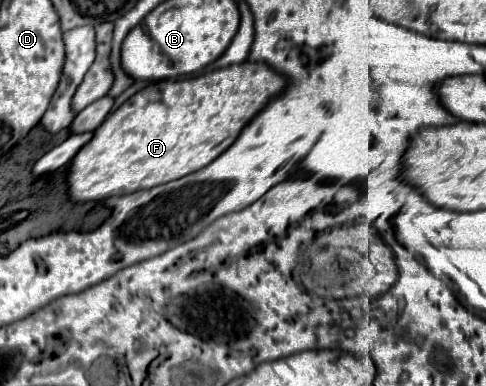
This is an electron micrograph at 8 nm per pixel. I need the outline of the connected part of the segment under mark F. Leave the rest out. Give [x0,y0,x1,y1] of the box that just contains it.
[68,61,286,203]

